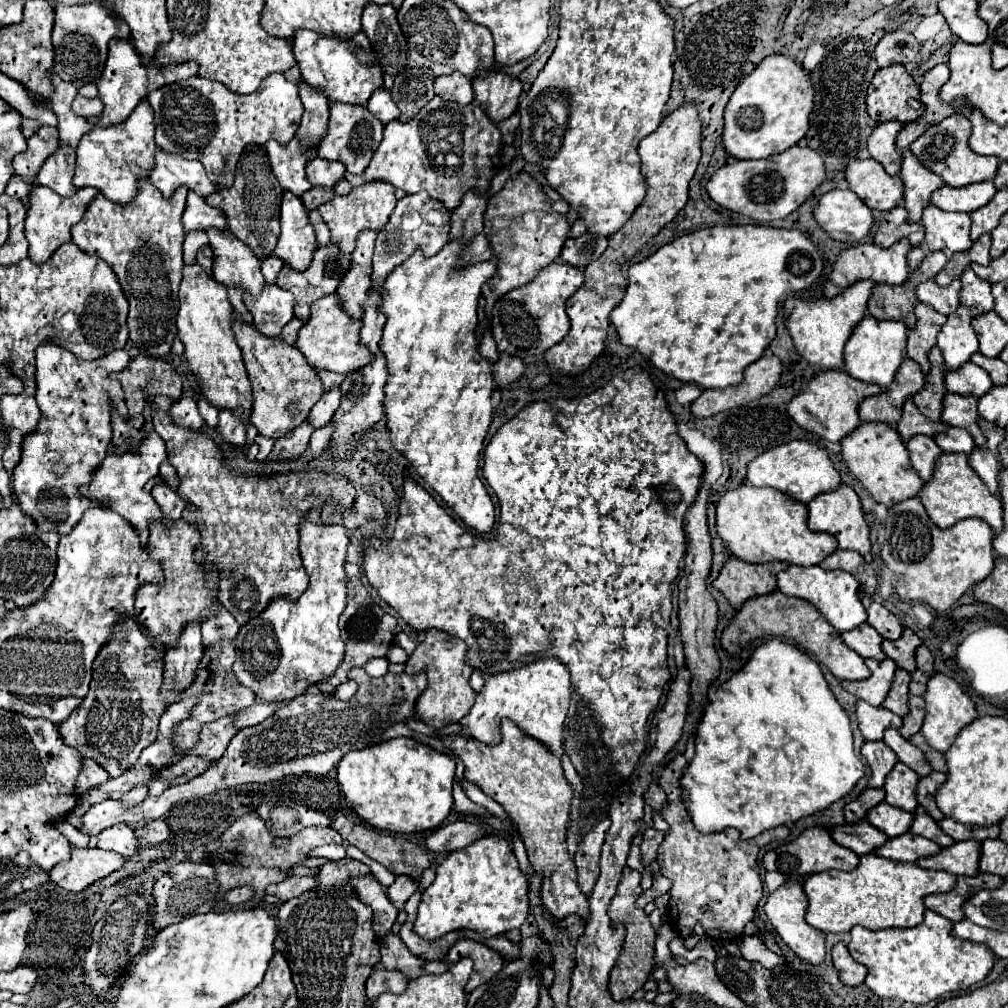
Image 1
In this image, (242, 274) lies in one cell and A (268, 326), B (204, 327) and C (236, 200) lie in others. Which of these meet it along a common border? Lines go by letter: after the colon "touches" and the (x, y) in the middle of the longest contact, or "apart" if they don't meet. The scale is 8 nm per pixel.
A: touches (257, 294)
B: touches (218, 279)
C: touches (245, 243)

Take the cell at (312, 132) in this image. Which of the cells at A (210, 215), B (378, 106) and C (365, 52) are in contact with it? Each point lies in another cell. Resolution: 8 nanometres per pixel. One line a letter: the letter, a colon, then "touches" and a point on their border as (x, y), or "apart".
A: apart
B: apart
C: touches (317, 87)

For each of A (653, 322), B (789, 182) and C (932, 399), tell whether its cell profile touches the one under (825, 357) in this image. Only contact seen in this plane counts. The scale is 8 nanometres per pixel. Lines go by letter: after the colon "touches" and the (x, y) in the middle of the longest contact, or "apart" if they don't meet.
A: touches (789, 296)
B: apart
C: apart

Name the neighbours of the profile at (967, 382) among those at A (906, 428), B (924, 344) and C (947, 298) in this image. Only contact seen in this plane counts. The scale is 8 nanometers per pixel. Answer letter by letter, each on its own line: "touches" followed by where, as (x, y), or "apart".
A: apart
B: apart
C: apart

